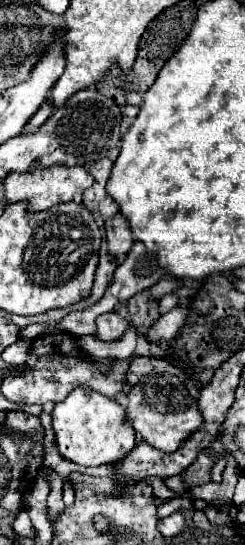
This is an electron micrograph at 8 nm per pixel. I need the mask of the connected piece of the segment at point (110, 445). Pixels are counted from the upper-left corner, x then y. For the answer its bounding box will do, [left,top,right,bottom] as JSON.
[53,388,135,466]

